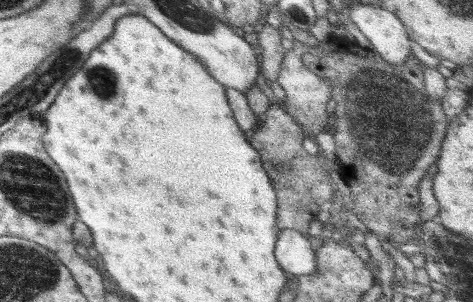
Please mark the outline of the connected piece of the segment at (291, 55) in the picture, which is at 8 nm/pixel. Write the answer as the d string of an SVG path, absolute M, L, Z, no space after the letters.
M294 40L293 48L286 50L276 82L284 89L287 97L285 101L286 113L290 114L303 127L306 136L314 136L314 134L324 132L326 129L328 117L326 104L331 98L331 87L328 87L322 78L303 64L303 55L307 51L307 46Z

